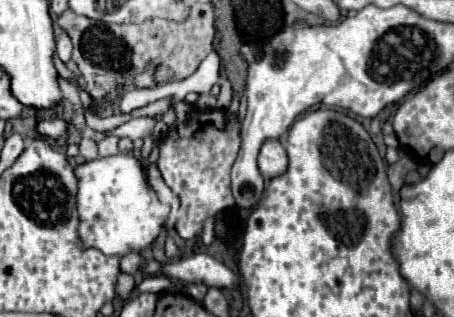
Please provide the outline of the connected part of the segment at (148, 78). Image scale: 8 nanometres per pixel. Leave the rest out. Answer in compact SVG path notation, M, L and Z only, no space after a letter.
M150 65L148 71L144 71L144 73L140 73L140 75L136 77L134 87L144 89L144 87L154 87L154 85L156 85L156 81L154 81L154 65Z

